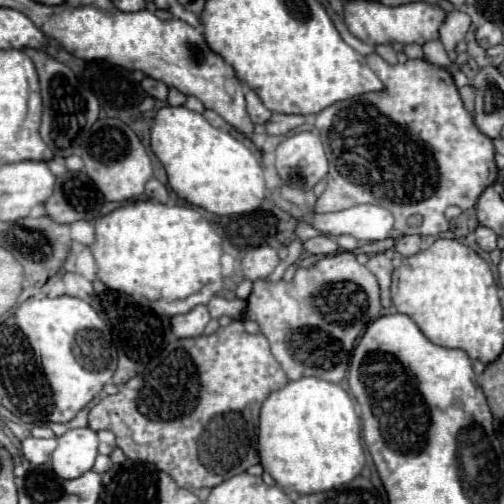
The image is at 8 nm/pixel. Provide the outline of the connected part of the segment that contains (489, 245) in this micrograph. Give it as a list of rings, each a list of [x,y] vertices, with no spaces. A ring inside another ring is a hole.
[[[479,225],[477,229],[475,229],[475,235],[477,235],[477,243],[479,243],[479,247],[483,249],[483,251],[493,251],[495,249],[495,241],[497,241],[497,235],[489,229],[489,227],[483,227],[483,225]]]

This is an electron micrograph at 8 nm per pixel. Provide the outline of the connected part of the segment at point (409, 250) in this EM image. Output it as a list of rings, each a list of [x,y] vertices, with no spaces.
[[[403,235],[397,239],[395,243],[395,249],[403,255],[403,257],[409,257],[409,255],[415,255],[419,253],[419,247],[421,245],[421,237],[419,235]]]

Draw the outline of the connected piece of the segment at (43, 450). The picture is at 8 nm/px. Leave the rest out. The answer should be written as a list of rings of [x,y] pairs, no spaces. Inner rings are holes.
[[[27,437],[23,439],[23,455],[31,465],[41,465],[51,459],[51,453],[55,451],[57,439],[37,439],[37,437]]]

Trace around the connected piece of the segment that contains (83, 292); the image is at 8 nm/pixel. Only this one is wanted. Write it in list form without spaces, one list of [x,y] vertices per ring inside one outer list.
[[[65,273],[63,275],[63,281],[65,281],[65,289],[67,289],[67,295],[73,295],[73,297],[87,297],[93,293],[93,285],[81,277],[81,275],[75,275],[75,273]]]

